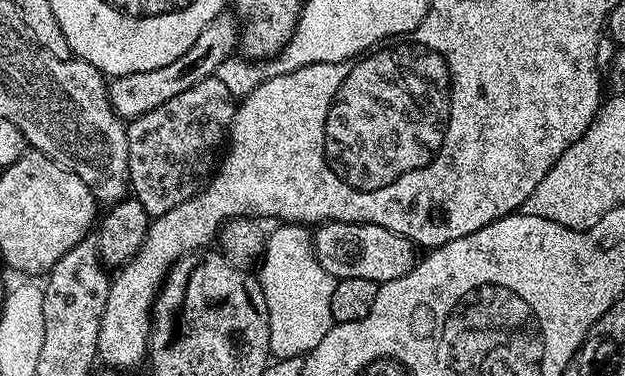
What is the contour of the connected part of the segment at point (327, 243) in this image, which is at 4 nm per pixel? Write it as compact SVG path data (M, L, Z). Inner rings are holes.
M324 221L314 230L313 240L317 262L336 279L373 279L380 283L401 279L401 275L408 273L417 260L414 241L380 225Z

